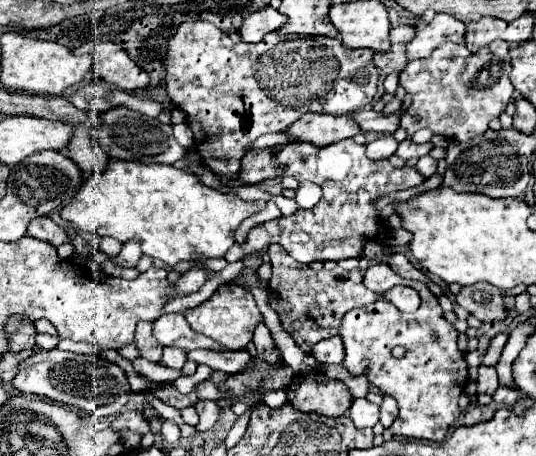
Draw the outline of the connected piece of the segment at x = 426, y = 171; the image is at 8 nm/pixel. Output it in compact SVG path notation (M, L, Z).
M424 155L424 157L420 157L420 159L418 159L416 169L418 169L426 179L428 179L428 177L432 177L432 175L436 173L436 159L432 159L430 155Z

